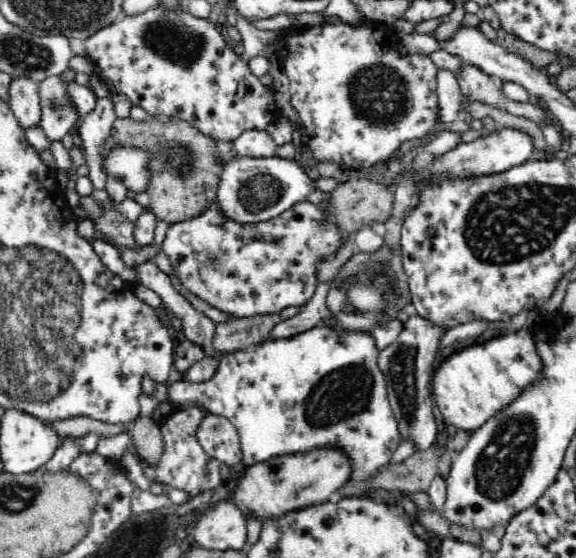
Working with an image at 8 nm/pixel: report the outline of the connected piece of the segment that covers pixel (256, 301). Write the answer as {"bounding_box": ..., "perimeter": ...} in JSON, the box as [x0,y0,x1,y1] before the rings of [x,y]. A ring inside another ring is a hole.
{"bounding_box":[161,196,344,318],"perimeter":[[[217,196],[207,207],[190,220],[169,223],[161,252],[170,262],[170,274],[180,280],[186,294],[194,294],[208,306],[239,318],[280,313],[288,306],[305,305],[320,286],[318,264],[332,260],[344,241],[340,223],[329,218],[320,205],[305,199],[291,204],[288,210],[274,218],[244,224],[225,214]]]}

